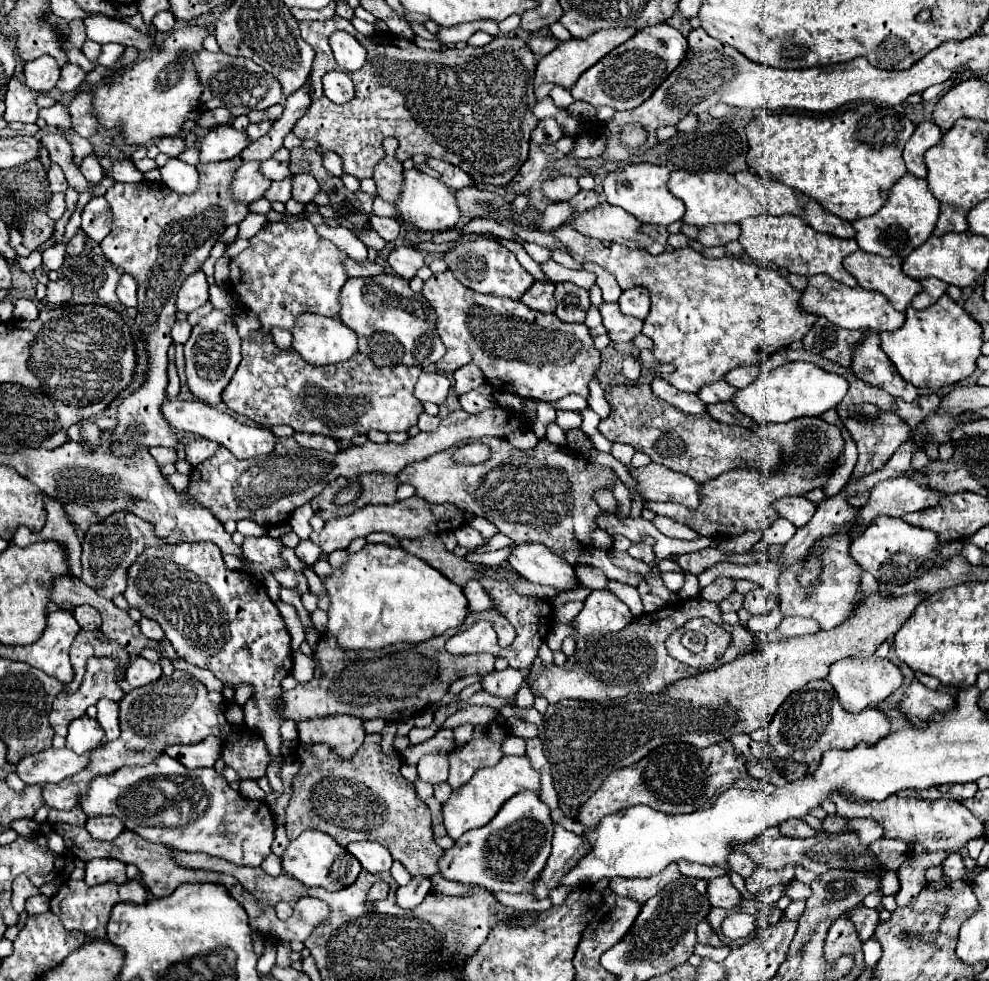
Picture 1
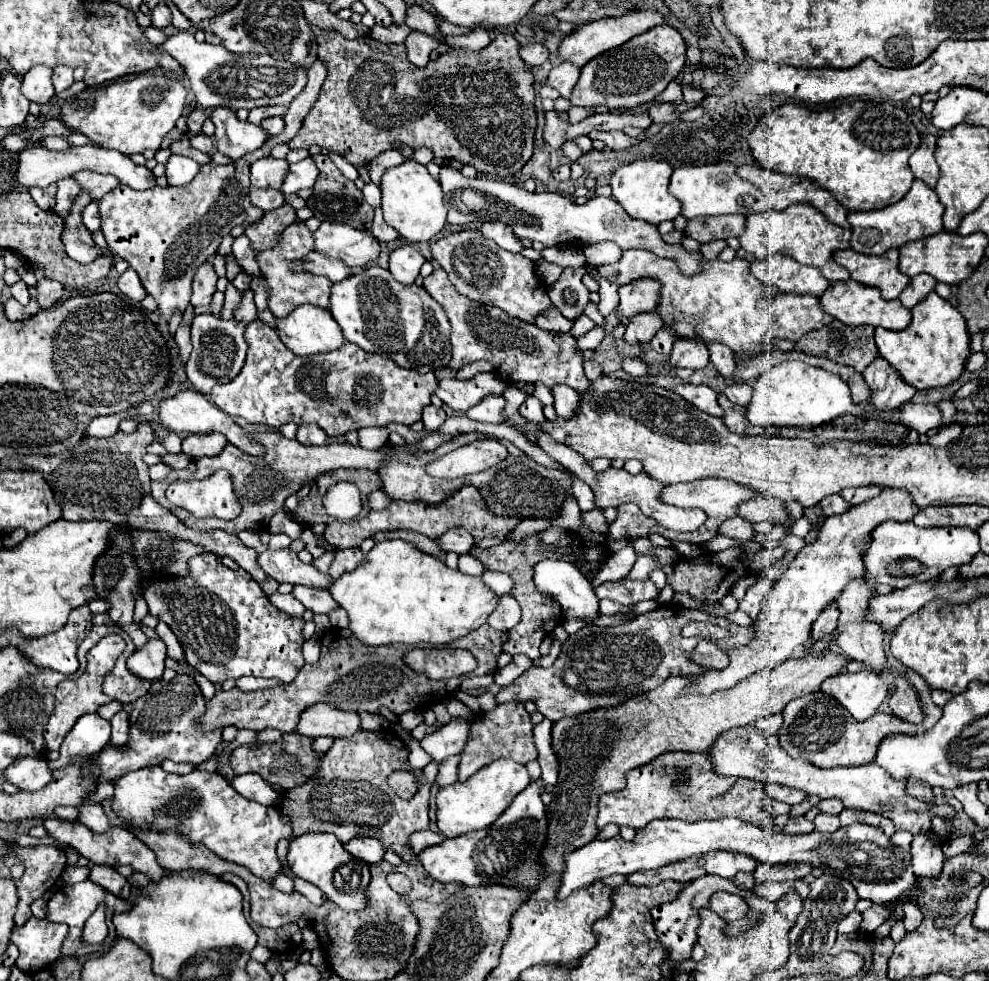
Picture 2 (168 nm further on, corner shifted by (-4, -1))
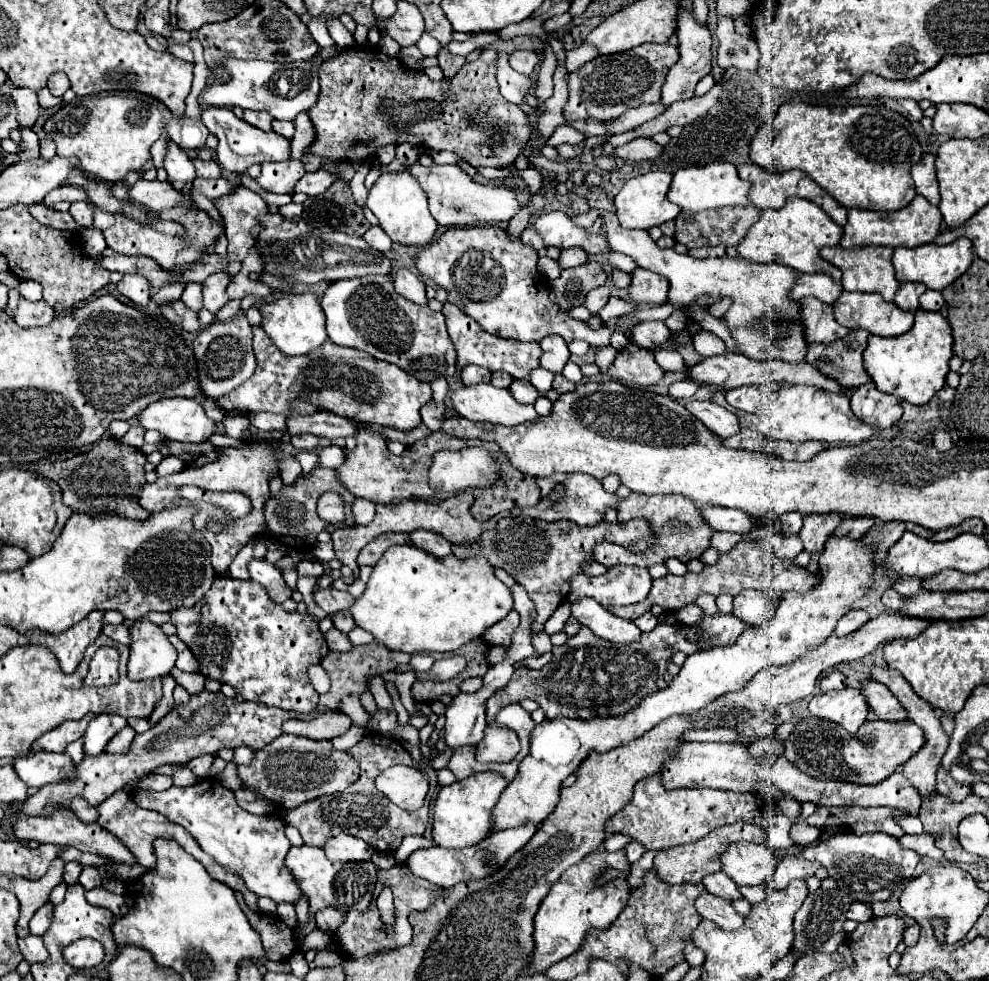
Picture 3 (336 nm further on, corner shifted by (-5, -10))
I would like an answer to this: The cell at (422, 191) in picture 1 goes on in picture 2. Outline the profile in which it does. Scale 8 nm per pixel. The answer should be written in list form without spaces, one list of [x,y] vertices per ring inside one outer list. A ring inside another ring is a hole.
[[[408,160],[400,166],[388,168],[380,180],[382,212],[388,226],[392,226],[404,240],[422,242],[432,240],[446,224],[446,206],[442,202],[440,184],[428,174],[426,166]]]

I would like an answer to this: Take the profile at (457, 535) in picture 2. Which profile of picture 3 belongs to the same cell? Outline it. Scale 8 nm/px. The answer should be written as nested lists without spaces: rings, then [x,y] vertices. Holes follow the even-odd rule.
[[[419,529],[415,533],[409,533],[409,537],[411,537],[415,547],[419,547],[419,549],[423,549],[423,551],[435,555],[435,557],[451,555],[451,543],[447,539],[443,539],[441,535],[437,535],[437,533]]]

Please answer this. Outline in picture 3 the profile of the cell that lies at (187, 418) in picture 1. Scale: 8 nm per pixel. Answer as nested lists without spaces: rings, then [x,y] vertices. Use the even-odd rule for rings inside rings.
[[[161,399],[139,413],[141,427],[159,431],[165,439],[181,443],[203,443],[219,431],[217,423],[205,415],[197,399]]]

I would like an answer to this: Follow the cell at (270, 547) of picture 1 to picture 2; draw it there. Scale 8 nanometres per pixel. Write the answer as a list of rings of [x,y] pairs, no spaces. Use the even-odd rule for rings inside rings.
[[[290,548],[266,550],[264,554],[258,556],[258,562],[262,570],[278,582],[304,584],[318,590],[328,590],[328,586],[332,584],[332,578],[328,574],[318,572],[312,564],[300,562],[296,552],[292,552]]]

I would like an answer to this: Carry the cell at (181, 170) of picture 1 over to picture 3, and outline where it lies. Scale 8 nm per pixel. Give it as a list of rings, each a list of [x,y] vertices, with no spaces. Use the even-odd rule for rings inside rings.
[[[173,141],[169,143],[169,151],[167,151],[167,157],[165,157],[165,165],[163,167],[169,173],[169,181],[171,183],[191,183],[197,177],[193,165],[191,165],[191,159]]]

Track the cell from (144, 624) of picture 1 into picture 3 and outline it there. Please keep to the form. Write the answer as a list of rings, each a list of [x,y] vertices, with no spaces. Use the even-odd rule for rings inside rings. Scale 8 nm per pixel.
[[[171,635],[169,641],[175,645],[175,649],[179,653],[179,657],[175,661],[175,667],[181,669],[181,671],[197,671],[195,669],[195,657],[191,657],[191,651],[187,649],[187,645],[183,645],[183,641],[179,641],[177,635]]]

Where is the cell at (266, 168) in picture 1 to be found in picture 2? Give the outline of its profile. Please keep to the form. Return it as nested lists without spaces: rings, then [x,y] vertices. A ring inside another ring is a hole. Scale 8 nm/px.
[[[306,158],[298,164],[290,164],[290,172],[284,180],[282,192],[298,192],[302,188],[312,188],[318,178],[318,168],[312,158]]]

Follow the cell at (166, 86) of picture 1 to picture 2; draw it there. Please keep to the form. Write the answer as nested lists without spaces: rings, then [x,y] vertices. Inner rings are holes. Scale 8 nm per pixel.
[[[140,74],[136,78],[94,86],[92,90],[86,88],[78,96],[64,102],[60,108],[60,120],[66,128],[84,134],[94,144],[132,156],[144,152],[146,148],[160,148],[162,138],[184,114],[186,98],[188,90],[180,78],[168,74]]]

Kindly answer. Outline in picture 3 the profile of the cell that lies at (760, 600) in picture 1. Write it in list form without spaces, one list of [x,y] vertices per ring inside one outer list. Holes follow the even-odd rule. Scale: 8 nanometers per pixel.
[[[743,591],[735,597],[733,615],[751,627],[757,627],[775,613],[777,605],[779,595],[775,591]]]

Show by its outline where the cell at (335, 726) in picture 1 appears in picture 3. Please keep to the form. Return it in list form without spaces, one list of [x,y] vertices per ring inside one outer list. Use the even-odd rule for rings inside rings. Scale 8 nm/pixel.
[[[323,711],[311,721],[301,721],[301,719],[289,719],[283,723],[283,733],[293,733],[299,737],[307,737],[313,741],[323,741],[323,739],[333,739],[349,731],[351,719],[345,713],[331,713]]]

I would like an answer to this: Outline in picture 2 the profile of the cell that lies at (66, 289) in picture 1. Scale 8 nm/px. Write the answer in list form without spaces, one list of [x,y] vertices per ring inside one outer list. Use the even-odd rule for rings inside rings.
[[[48,278],[38,280],[38,284],[34,288],[36,288],[36,302],[40,308],[54,306],[64,294],[64,286],[54,280],[48,280]]]

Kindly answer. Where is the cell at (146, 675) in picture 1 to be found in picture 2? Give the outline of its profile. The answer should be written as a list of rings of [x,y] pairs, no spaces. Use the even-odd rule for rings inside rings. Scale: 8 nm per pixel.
[[[150,638],[144,648],[136,648],[134,654],[126,660],[128,670],[144,680],[158,680],[164,672],[166,644],[160,638]]]

